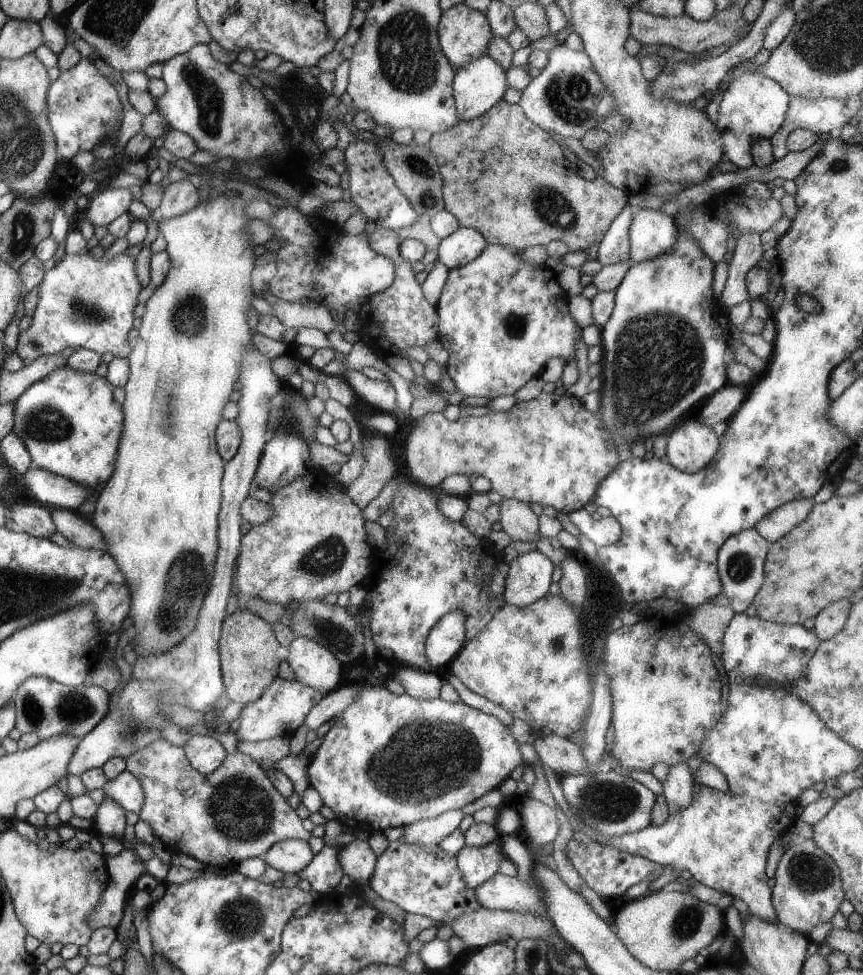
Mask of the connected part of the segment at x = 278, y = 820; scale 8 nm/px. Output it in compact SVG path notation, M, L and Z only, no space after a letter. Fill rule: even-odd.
M155 741L126 759L128 769L135 774L145 790L145 799L139 818L153 828L154 834L172 851L193 856L206 866L223 867L238 864L246 858L261 857L273 844L286 839L310 840L312 833L302 827L302 819L289 804L289 801L277 791L264 770L250 755L238 751L229 754L216 771L207 775L198 772L190 764L181 749L169 742Z

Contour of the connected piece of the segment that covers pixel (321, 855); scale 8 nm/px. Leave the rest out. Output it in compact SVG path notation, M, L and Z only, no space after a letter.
M324 845L306 868L298 872L300 880L308 880L312 890L321 896L336 891L336 887L343 876L343 870L338 862L338 851L341 846Z

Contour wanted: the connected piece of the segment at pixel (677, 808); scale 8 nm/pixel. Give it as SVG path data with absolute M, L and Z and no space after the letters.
M686 763L674 765L663 782L663 794L669 814L679 813L693 800L695 792L692 771Z

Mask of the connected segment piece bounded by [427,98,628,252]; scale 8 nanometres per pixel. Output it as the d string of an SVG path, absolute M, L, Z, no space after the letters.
M503 98L486 114L474 120L459 120L448 130L433 134L427 145L438 161L443 178L445 210L455 216L460 227L478 230L487 244L511 246L522 252L528 246L563 240L571 252L586 252L591 244L604 238L611 222L627 203L628 194L608 184L606 179L580 177L576 164L568 161L552 135L528 120L519 103L510 104Z

